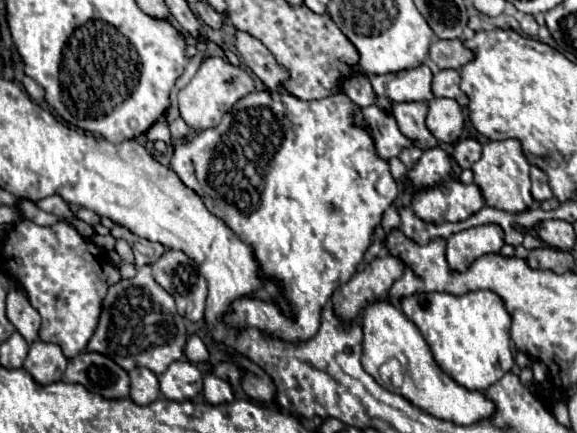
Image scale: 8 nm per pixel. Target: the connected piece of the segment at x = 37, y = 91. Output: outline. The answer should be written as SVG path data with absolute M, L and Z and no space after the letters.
M25 77L25 79L23 79L23 87L25 87L25 91L27 91L33 99L37 99L37 101L45 101L45 91L43 91L43 87L37 85L31 77Z

